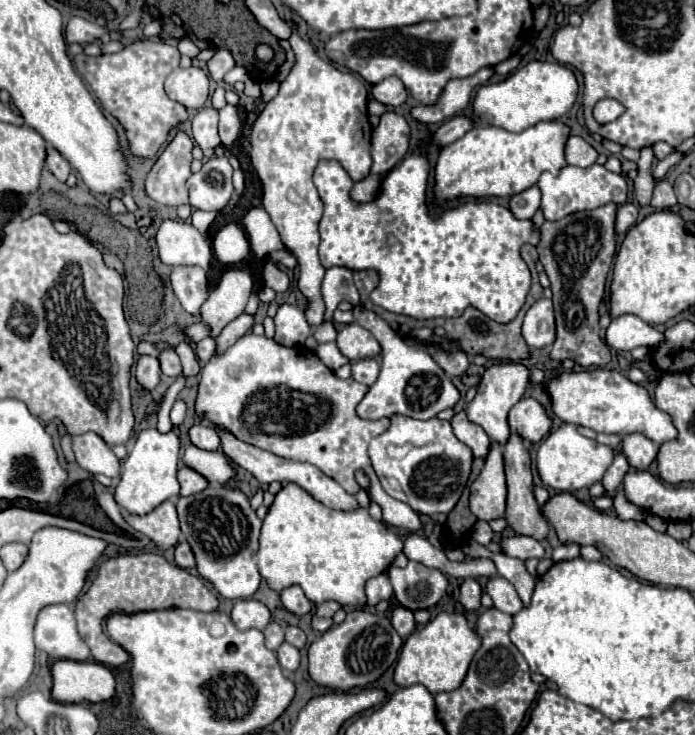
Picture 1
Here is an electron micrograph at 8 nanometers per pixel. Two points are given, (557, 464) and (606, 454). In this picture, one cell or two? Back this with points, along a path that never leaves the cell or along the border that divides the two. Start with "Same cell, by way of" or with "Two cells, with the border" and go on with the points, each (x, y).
Same cell, by way of (555, 463), (562, 460)

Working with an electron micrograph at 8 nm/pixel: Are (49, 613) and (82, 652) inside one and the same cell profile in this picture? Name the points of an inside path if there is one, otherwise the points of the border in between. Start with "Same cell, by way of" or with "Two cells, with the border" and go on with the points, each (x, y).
Same cell, by way of (63, 636)

